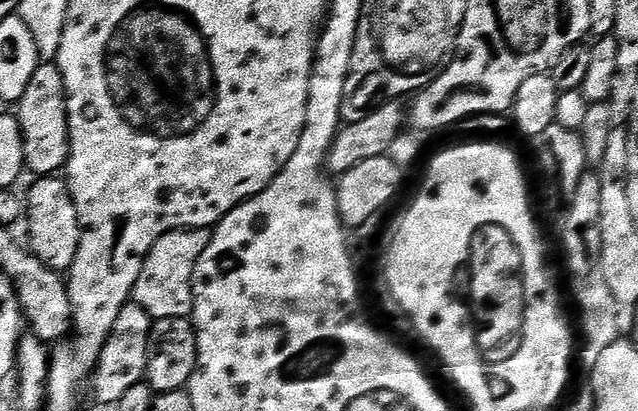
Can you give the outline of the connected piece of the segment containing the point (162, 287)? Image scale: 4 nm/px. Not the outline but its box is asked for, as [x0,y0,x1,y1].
[132,230,211,320]

